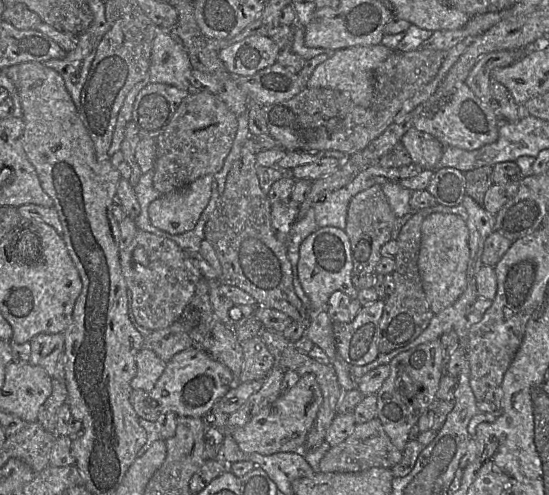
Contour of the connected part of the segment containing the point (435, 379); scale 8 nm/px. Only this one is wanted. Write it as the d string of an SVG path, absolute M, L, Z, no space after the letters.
M439 338L402 352L389 363L389 376L376 393L377 418L392 444L401 452L409 441L410 429L436 399L439 383L444 374L442 361L443 350Z

